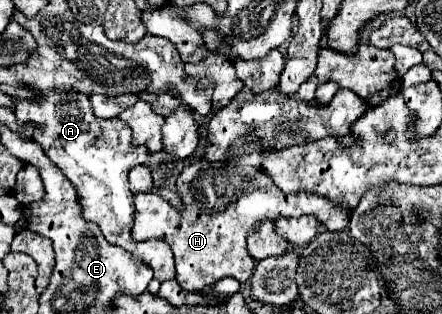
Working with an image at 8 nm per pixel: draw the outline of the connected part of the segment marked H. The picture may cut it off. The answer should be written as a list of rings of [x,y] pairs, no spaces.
[[[199,159],[185,165],[181,177],[185,177],[185,193],[179,191],[183,209],[175,209],[175,205],[157,193],[135,193],[135,225],[131,235],[135,241],[161,239],[171,247],[177,261],[177,283],[185,291],[201,291],[221,277],[233,277],[239,283],[245,283],[255,267],[245,241],[251,229],[259,227],[259,221],[315,215],[329,231],[341,231],[349,223],[349,213],[339,209],[339,205],[317,193],[303,191],[287,195],[257,167]]]

